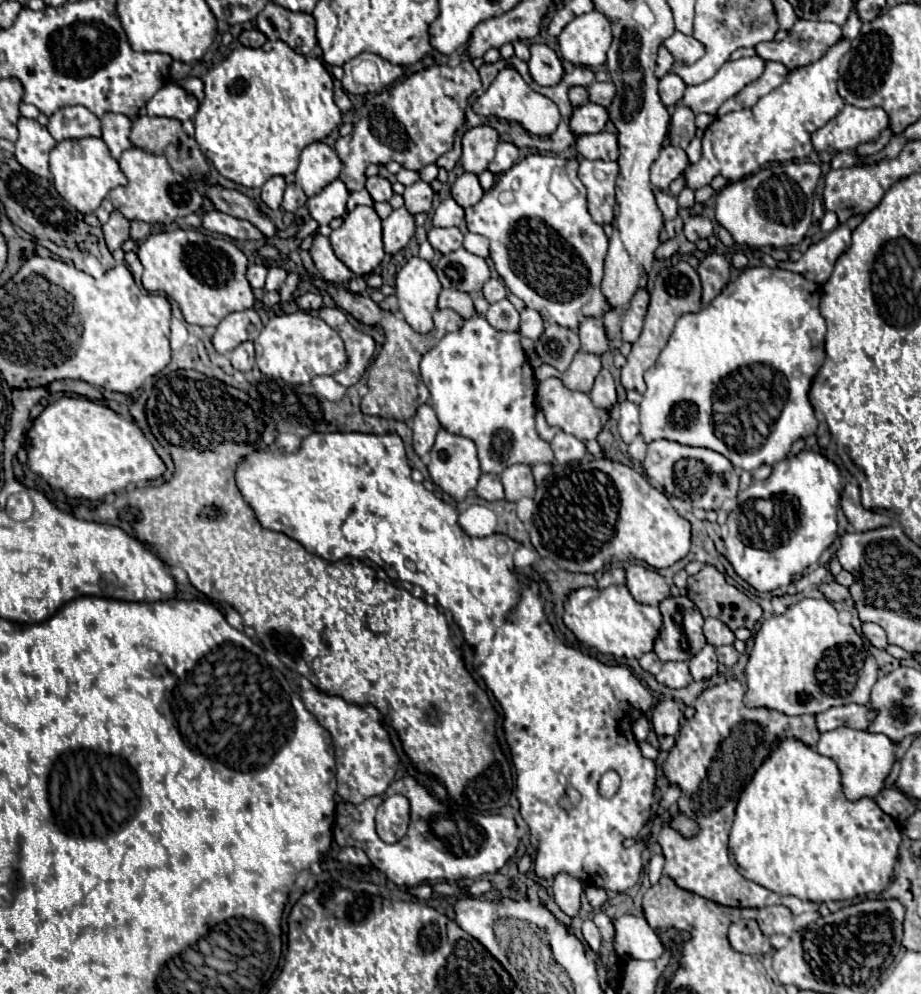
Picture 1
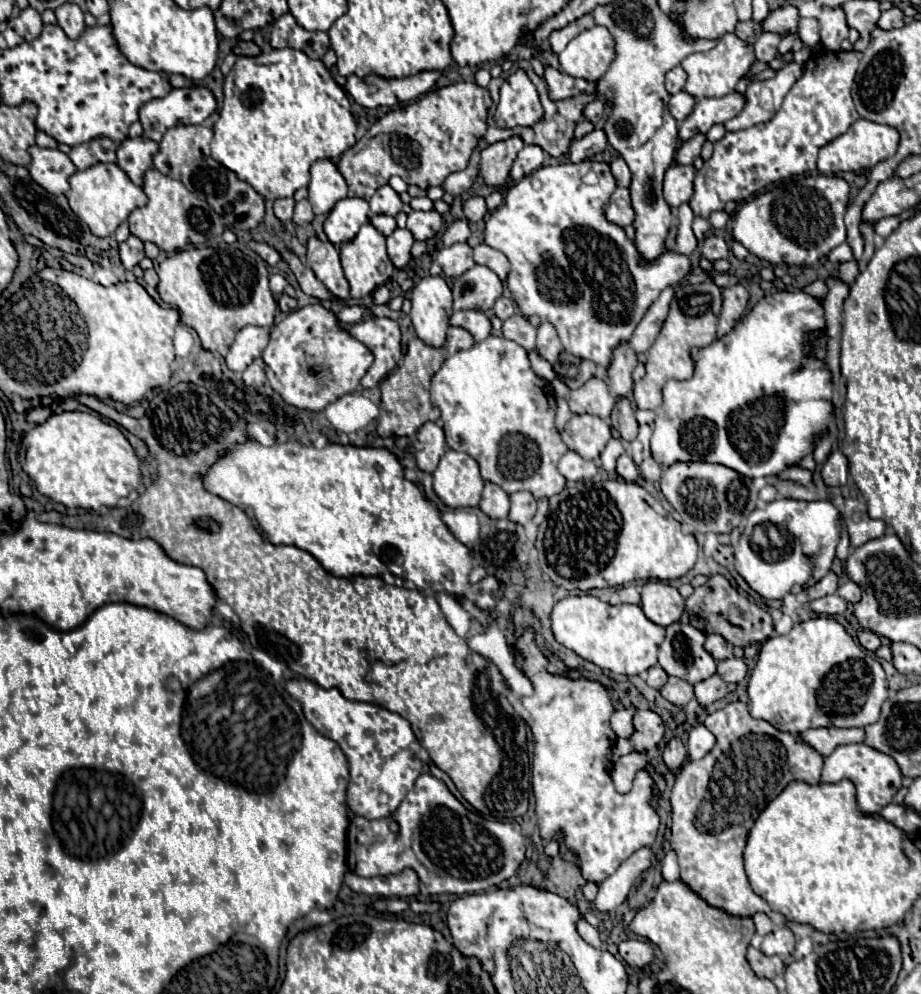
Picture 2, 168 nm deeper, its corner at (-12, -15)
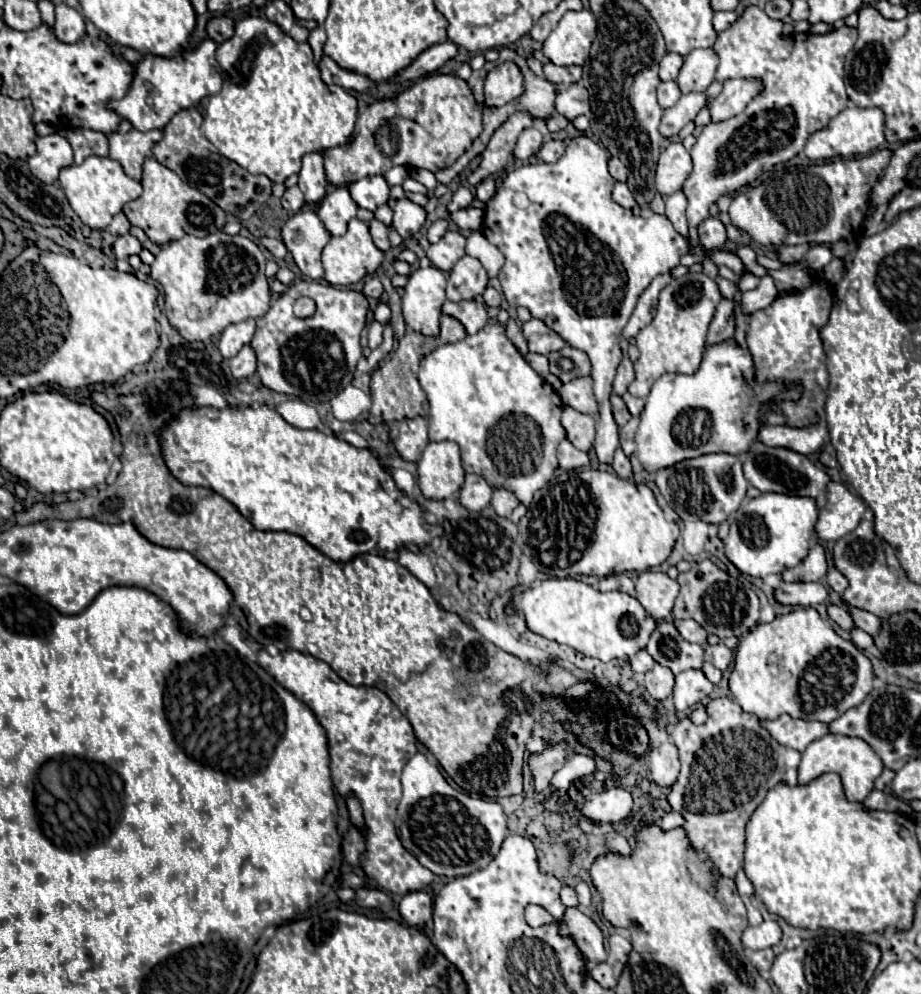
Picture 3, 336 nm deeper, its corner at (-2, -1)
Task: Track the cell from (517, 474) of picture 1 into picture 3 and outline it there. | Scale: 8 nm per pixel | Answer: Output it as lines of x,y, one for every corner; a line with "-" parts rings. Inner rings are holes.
495,488
491,506
495,508
495,512
497,512
499,516
509,518
511,512
513,512
519,504
521,504
521,502
519,502
519,498
517,498
513,492
509,492
509,490
505,490
505,488

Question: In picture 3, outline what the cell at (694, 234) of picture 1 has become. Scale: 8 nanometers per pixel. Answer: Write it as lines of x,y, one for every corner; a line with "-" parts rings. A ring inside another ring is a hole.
707,218
699,224
699,244
705,248
705,250
719,250
723,248
727,240
727,234
725,234
725,226
719,218

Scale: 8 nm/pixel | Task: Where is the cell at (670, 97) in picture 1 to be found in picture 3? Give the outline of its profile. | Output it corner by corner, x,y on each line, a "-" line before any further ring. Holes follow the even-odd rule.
661,82
657,86
657,100
659,100
659,106
661,108
671,108
681,96
681,90
677,86
677,82

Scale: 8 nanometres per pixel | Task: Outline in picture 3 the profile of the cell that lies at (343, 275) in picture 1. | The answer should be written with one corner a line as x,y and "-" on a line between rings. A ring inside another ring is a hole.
309,208
297,212
283,226
281,236
299,270
313,280
321,280
323,278
321,252
329,242
331,234
325,230
319,216

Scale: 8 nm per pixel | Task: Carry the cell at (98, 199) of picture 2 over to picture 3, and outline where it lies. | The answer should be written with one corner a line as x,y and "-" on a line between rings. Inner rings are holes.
91,156
83,164
71,164
59,172
59,184
73,208
73,212
81,218
83,224
95,230
105,230
111,218
121,212
123,204
141,196
141,184
125,174
119,162
111,158

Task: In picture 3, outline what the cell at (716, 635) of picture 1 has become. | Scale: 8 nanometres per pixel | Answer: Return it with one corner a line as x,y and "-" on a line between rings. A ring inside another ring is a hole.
683,620
683,622
677,622
677,630
681,632
681,636
687,640
687,642
695,642
695,644
701,644
705,646
707,644
707,630
703,630
703,626
699,626
695,620

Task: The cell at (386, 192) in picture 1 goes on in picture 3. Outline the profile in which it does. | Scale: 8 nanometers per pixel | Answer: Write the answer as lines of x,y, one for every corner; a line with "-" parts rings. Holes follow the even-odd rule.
367,176
353,184
349,184
351,198
357,202
357,206
367,210
377,210
381,204
387,204
389,200
389,186
383,176

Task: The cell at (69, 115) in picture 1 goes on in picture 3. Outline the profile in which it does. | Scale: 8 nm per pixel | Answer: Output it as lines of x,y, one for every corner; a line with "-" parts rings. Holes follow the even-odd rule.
73,128
67,132
67,140
75,152
75,164
81,164
87,156
107,156
107,136
87,128

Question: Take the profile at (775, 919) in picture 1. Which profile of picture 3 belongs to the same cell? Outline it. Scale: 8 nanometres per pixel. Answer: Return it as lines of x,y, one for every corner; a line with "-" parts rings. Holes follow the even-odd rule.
775,920
763,922
759,926
749,926
743,932
743,946
751,950
761,950
761,948
771,948
779,944
781,940
781,928

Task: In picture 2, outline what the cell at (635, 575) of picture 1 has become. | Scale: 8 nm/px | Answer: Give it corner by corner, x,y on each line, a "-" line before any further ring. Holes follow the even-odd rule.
647,582
641,588
641,598
641,608
645,616
663,628
679,622
685,610
685,598
677,592
677,588
669,586
667,582

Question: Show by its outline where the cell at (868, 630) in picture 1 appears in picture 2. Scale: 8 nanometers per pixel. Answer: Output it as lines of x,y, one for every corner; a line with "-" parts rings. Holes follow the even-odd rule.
859,630
859,632
857,632
857,638
859,638
859,644
861,644
863,648
871,650
871,652
875,652
875,650
881,646
879,636
873,634
873,632
869,632
869,630

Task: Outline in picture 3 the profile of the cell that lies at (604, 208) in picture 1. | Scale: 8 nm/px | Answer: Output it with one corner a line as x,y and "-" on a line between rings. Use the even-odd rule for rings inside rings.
615,182
615,188
613,188
613,200
623,206
623,208
633,208
635,206
635,200
629,192
629,188
623,184
623,182

